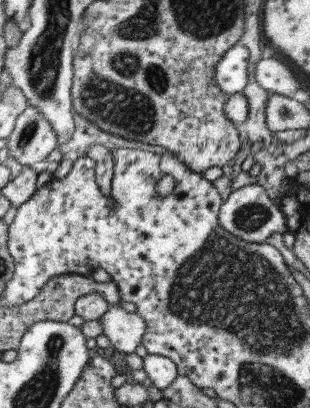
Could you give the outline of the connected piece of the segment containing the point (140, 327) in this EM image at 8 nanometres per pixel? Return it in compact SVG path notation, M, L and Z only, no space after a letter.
M119 305L111 309L98 321L102 323L104 335L110 340L110 345L126 354L134 353L142 343L142 337L147 329L144 319L137 313L128 313Z

